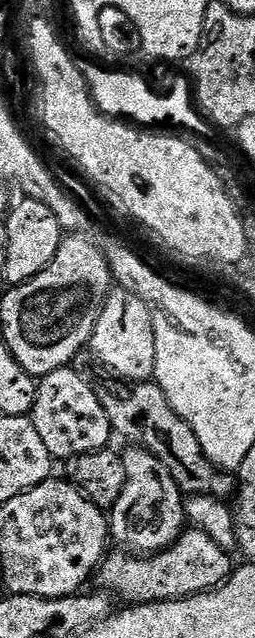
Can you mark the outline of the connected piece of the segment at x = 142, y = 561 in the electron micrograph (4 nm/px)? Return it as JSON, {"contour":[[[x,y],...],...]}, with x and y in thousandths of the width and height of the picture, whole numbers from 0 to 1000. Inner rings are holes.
{"contour":[[[745,826],[639,865],[537,870],[502,862],[431,864],[400,878],[373,909],[427,931],[463,928],[510,934],[537,947],[592,947],[608,940],[729,940],[784,928],[867,920],[922,895],[922,882],[894,864],[859,856],[792,828]]]}

